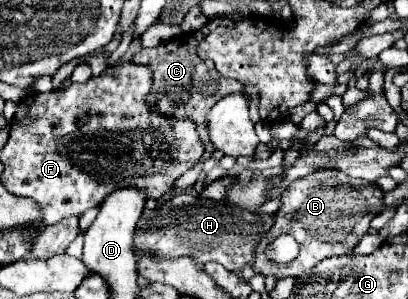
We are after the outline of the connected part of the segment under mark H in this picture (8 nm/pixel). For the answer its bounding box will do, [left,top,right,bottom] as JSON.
[137,194,275,274]

